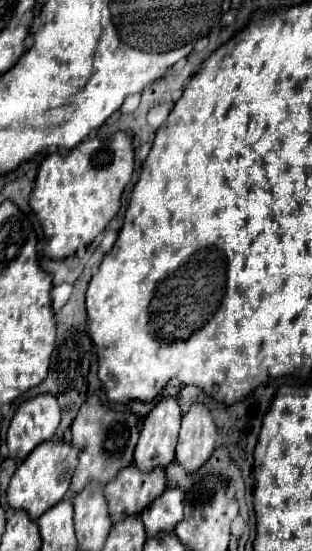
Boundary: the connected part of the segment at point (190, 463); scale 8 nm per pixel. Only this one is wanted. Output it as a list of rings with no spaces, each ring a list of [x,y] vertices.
[[[193,405],[183,415],[177,443],[177,463],[187,473],[197,473],[217,447],[217,427],[207,407]]]

